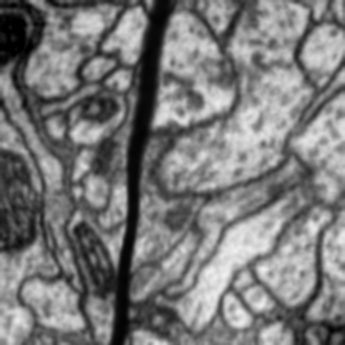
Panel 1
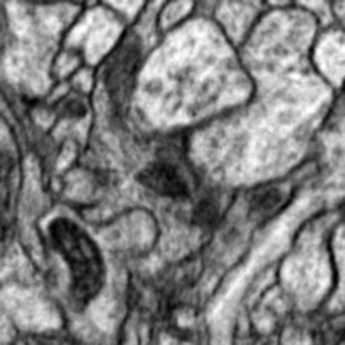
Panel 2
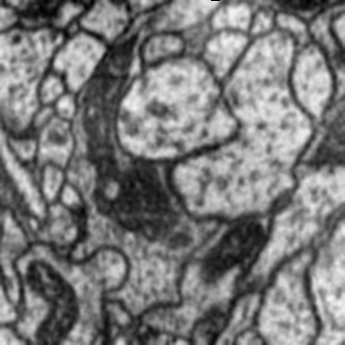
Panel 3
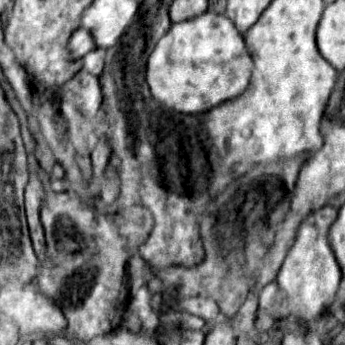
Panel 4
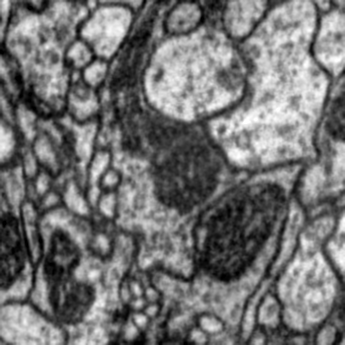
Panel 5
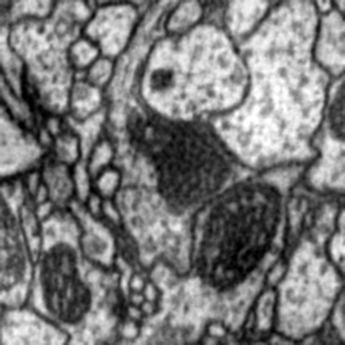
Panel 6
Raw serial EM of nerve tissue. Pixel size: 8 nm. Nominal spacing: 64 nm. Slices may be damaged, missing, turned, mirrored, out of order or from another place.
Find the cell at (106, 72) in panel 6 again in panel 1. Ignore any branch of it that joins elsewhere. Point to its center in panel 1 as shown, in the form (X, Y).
(120, 81)

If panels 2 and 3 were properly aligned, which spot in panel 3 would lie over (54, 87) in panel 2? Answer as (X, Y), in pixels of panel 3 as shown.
(36, 115)

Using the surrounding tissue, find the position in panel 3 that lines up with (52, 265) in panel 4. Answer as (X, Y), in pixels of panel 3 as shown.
(26, 311)

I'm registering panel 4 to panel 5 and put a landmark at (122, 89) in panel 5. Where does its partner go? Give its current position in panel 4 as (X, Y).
(126, 77)

